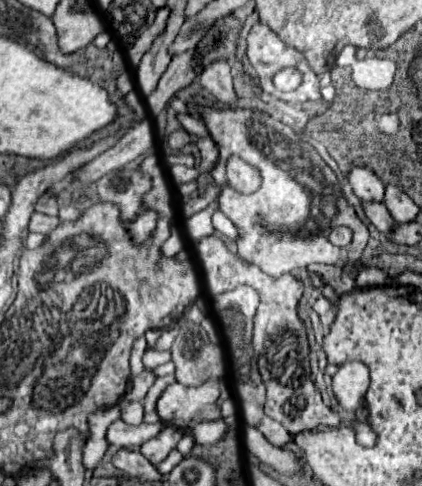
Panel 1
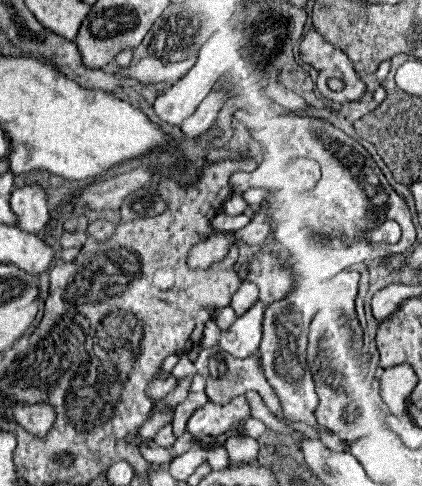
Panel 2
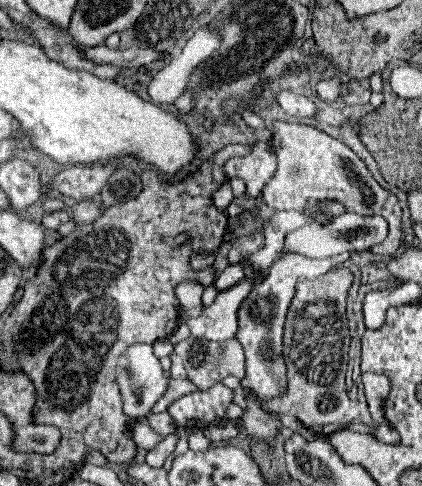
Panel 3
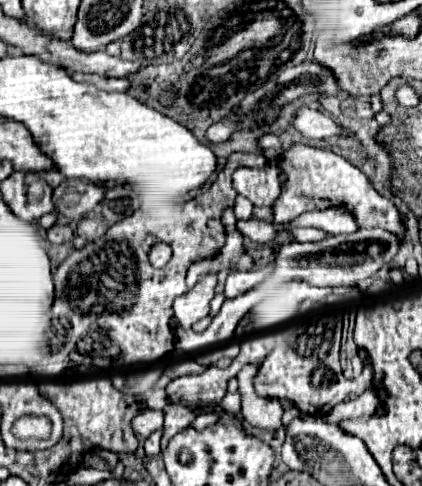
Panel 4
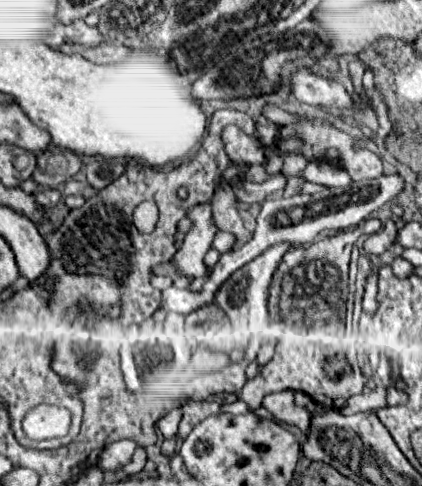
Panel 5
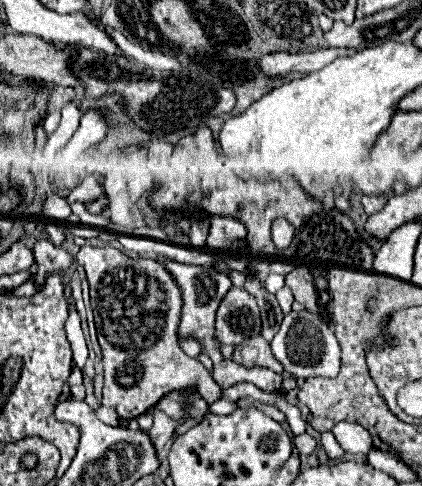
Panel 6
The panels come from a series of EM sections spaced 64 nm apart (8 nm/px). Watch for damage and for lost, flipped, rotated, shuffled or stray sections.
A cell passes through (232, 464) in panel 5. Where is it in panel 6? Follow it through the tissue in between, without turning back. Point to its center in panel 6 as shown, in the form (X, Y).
(227, 458)

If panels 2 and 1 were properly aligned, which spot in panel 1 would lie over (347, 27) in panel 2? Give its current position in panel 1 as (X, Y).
(298, 26)

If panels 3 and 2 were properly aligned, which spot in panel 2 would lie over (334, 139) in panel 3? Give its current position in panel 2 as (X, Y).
(342, 138)

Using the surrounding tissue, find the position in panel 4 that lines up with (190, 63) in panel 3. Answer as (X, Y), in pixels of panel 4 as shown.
(192, 75)

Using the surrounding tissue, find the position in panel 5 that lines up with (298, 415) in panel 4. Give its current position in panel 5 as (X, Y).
(317, 407)

